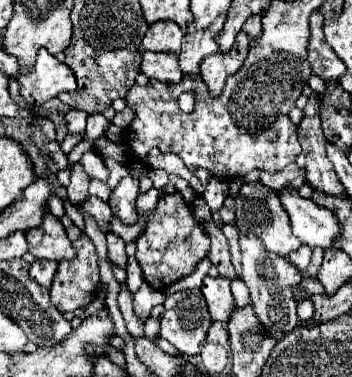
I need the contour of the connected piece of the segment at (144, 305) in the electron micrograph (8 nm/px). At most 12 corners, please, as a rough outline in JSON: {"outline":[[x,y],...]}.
{"outline":[[148,282],[134,294],[134,314],[140,320],[150,316],[166,296]]}

